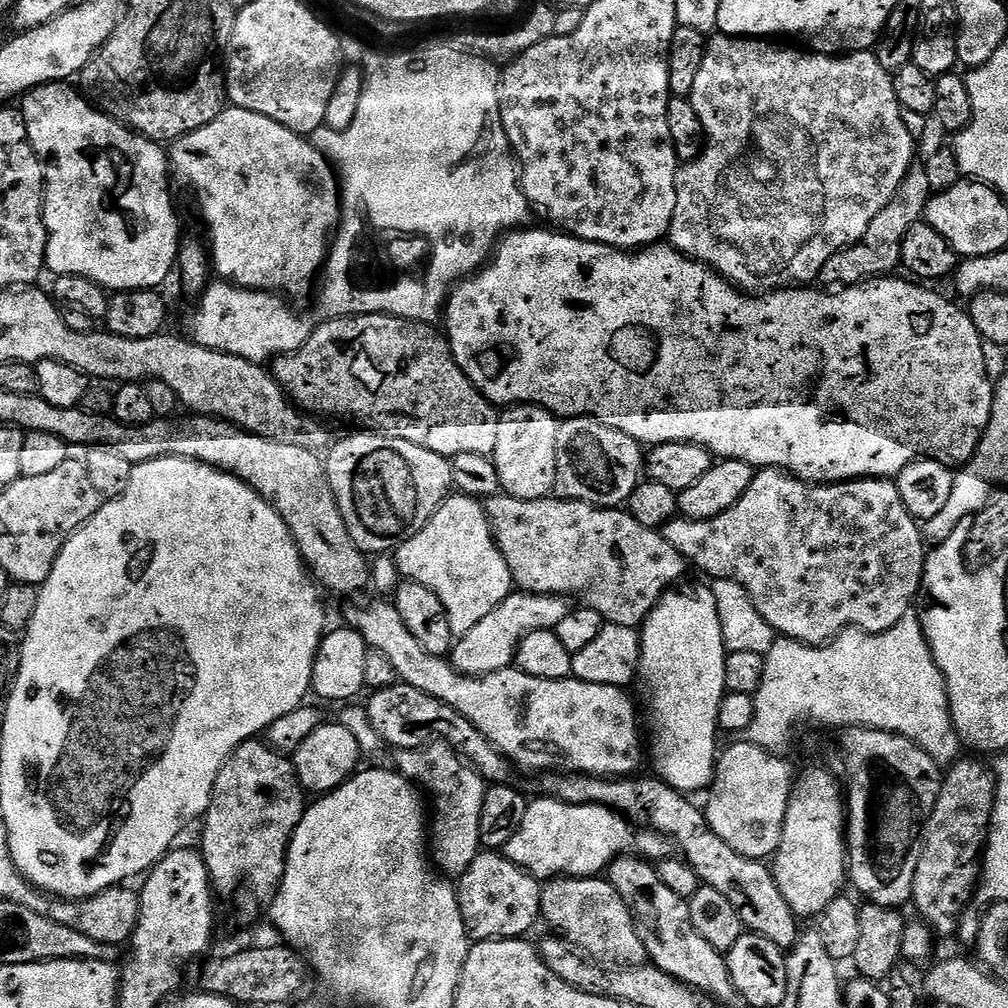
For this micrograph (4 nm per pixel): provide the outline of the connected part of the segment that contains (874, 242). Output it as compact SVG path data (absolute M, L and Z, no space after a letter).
M913 166L906 174L902 186L898 186L898 194L894 194L892 201L870 222L866 234L857 244L843 248L826 266L822 266L818 280L824 286L839 286L853 288L855 284L864 284L868 280L875 280L878 276L890 276L901 267L902 238L906 238L906 230L910 226L924 220L924 211L928 205L928 197L933 195L930 182L926 179L926 170L922 166Z

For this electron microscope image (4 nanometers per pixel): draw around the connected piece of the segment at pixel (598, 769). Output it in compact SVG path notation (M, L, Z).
M395 603L388 604L368 604L364 609L352 608L348 612L347 627L355 628L357 632L362 634L362 638L368 644L369 648L374 650L382 650L382 654L386 654L386 658L390 658L390 662L394 662L394 670L398 670L400 680L405 684L414 686L418 690L422 690L426 694L430 694L434 698L438 698L442 702L446 702L446 706L450 706L458 714L462 714L462 718L466 718L478 729L478 731L486 737L492 745L495 746L507 760L512 761L517 769L520 768L524 772L536 772L535 774L567 774L569 772L578 772L585 776L606 776L609 778L632 778L641 771L640 768L640 748L642 752L642 732L636 729L636 716L638 720L638 708L627 695L629 694L623 688L615 688L614 686L598 686L590 682L582 682L575 678L567 680L543 680L542 678L534 678L530 674L520 671L519 668L513 666L503 668L494 674L486 674L485 676L463 676L452 667L451 663L445 657L431 656L426 654L426 650L422 650L422 646L418 646L418 642L414 639L414 634L410 634L410 630L406 630L406 622L402 622L402 614L398 614Z

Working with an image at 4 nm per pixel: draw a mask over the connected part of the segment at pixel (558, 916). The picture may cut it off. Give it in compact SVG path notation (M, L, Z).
M582 876L579 878L553 878L543 885L540 889L540 915L543 923L548 923L553 933L559 934L563 939L567 940L577 952L583 954L589 961L597 964L615 966L618 968L638 968L645 963L644 943L642 938L638 938L638 930L636 929L636 919L632 917L632 909L624 905L622 894L618 894L618 890L614 890L614 886L606 878L597 878L595 876Z

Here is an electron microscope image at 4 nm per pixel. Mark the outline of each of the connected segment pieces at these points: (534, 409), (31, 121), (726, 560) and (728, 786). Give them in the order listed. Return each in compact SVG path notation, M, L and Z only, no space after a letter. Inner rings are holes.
M515 405L501 413L498 441L492 457L498 470L501 491L505 495L519 500L543 500L555 491L559 425L557 417L539 405Z
M57 82L54 84L43 84L40 88L34 88L31 92L27 93L23 97L22 103L24 103L24 108L22 107L22 115L24 121L26 122L26 130L28 131L28 140L32 144L33 150L36 152L36 157L40 159L41 164L44 165L44 225L46 226L46 234L48 235L48 241L46 242L46 258L44 259L47 271L51 273L53 277L65 276L66 274L74 274L75 276L81 276L82 278L90 278L90 282L94 282L98 286L102 286L109 293L115 294L118 292L142 292L145 290L156 290L161 286L160 283L167 278L168 275L173 275L174 269L178 264L178 257L180 255L180 245L182 243L182 235L180 236L180 220L176 217L176 208L172 205L172 192L168 189L168 184L170 185L170 156L167 151L164 152L159 143L155 140L147 140L145 136L139 135L132 131L131 128L124 127L123 124L119 124L118 121L112 119L111 116L107 116L105 112L101 112L95 104L89 102L79 91L75 92L74 89L68 88L67 83Z
M761 468L753 475L746 494L718 518L709 520L685 520L677 518L665 524L663 529L666 542L682 554L682 558L694 569L701 568L712 580L733 580L746 590L754 602L758 614L770 622L770 626L781 637L797 640L803 644L827 644L846 628L857 628L860 632L885 632L893 628L903 616L909 615L908 608L920 596L920 580L924 576L926 543L921 532L921 525L902 506L902 494L898 494L895 483L888 478L865 478L862 480L845 480L838 484L807 484L797 476L792 476L782 468Z
M747 742L732 744L728 749L719 753L716 762L716 775L707 793L706 815L714 834L722 838L733 848L751 860L767 861L775 853L782 838L782 826L786 818L788 796L792 792L794 772L788 769L787 759L770 754L758 746Z

